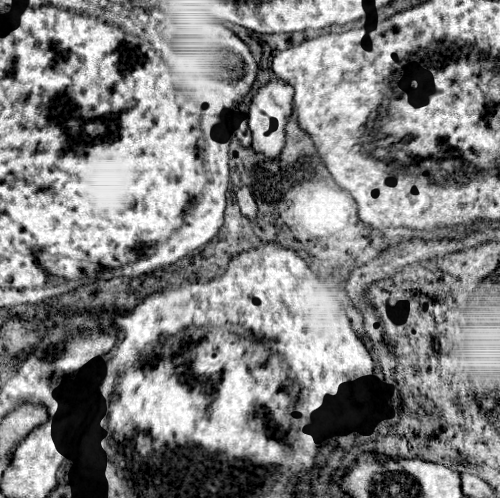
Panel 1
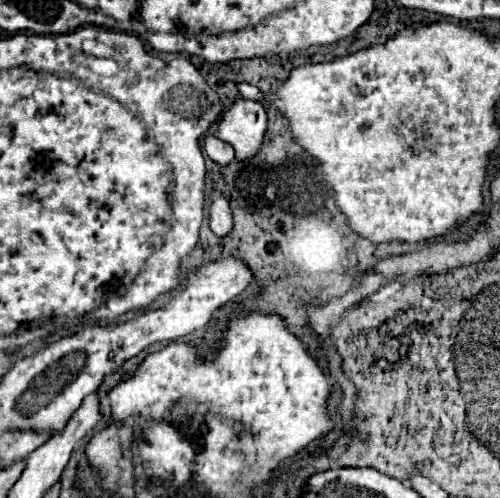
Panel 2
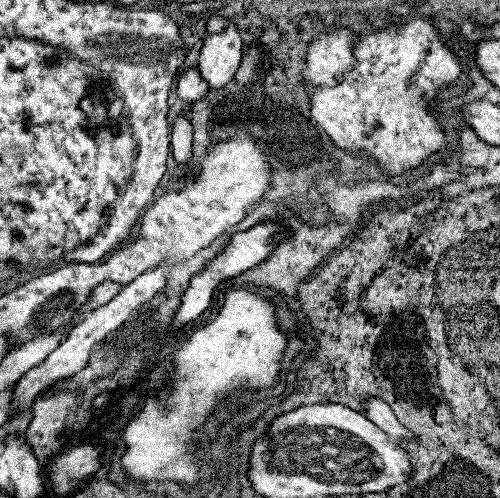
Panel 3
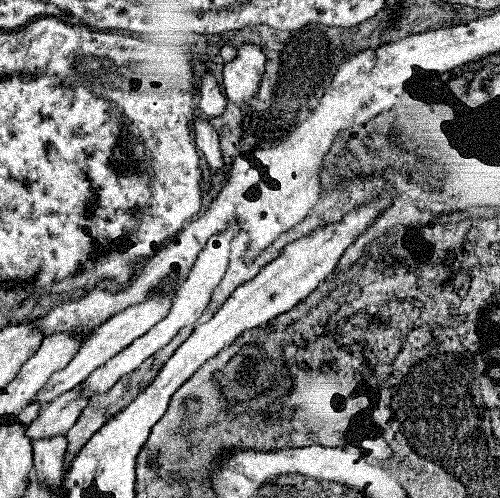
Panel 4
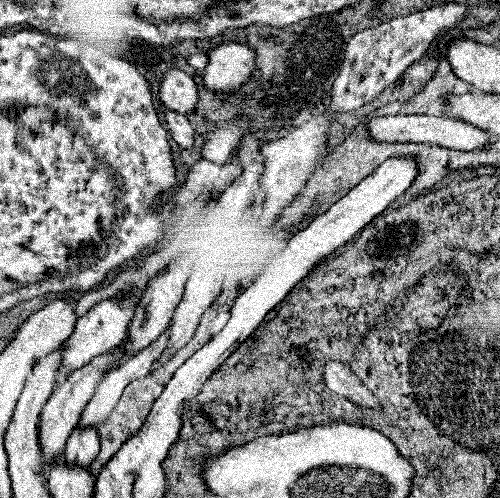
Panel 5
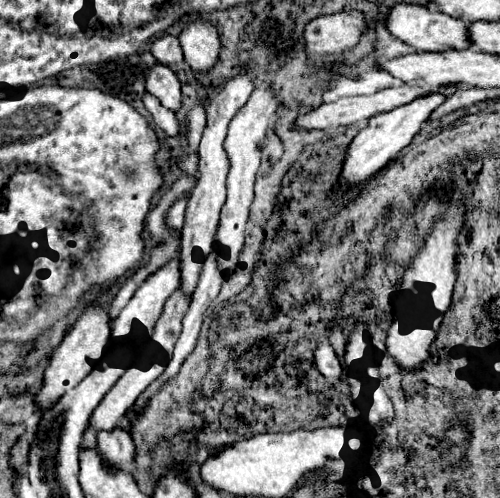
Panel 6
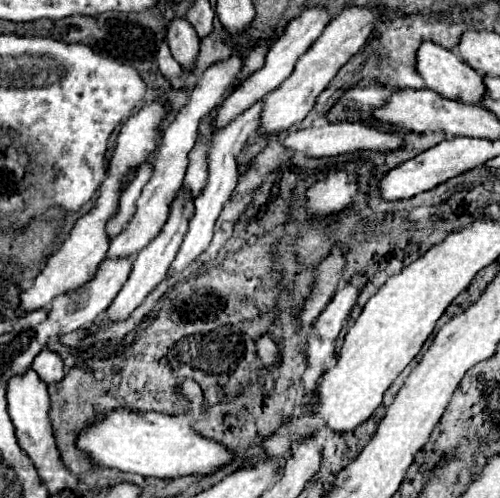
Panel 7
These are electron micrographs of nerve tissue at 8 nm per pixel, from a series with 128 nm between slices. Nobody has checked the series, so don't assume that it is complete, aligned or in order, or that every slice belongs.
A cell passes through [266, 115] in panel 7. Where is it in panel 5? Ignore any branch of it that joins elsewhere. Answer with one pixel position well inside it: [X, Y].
[203, 287]

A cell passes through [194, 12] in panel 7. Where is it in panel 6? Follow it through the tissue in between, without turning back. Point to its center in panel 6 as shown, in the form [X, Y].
[168, 50]

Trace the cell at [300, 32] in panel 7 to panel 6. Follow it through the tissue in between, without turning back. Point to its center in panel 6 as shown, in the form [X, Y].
[203, 218]

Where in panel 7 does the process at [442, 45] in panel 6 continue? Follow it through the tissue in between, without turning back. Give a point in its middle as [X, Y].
[444, 72]

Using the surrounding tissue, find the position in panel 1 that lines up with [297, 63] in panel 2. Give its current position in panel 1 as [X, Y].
[322, 36]

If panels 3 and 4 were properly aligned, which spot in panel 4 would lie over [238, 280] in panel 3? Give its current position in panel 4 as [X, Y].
[260, 318]

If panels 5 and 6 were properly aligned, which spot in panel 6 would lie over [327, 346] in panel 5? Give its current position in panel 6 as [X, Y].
[341, 348]

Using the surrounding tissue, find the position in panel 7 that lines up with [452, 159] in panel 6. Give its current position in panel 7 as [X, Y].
[455, 232]

